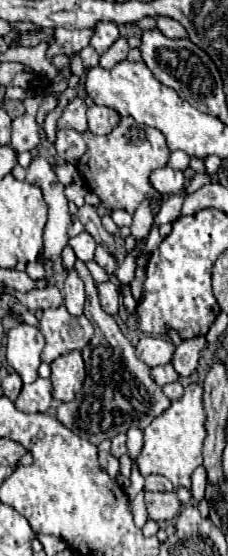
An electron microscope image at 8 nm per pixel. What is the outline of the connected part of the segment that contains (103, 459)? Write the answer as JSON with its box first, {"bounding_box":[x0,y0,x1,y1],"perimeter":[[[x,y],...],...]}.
{"bounding_box":[97,440,119,478],"perimeter":[[[109,440],[101,442],[97,448],[99,448],[99,464],[101,464],[101,468],[105,468],[105,472],[111,478],[115,478],[119,474],[119,460],[111,454],[111,442]]]}

